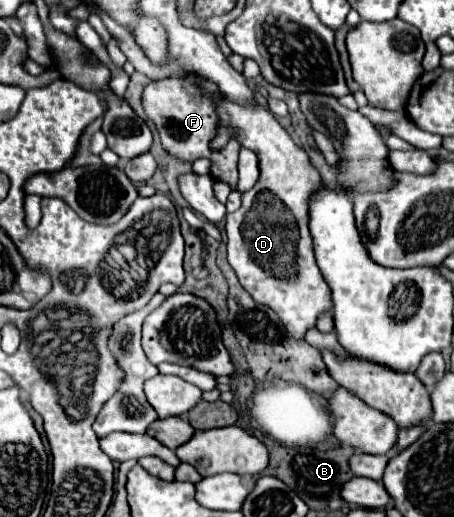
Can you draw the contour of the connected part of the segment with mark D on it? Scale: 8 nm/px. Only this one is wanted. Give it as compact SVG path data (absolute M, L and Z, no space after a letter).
M182 73L180 77L192 79L192 83L202 89L204 97L216 103L218 129L210 149L224 149L234 137L260 159L260 179L250 191L242 193L242 207L226 215L228 263L254 301L274 309L290 337L304 339L306 331L316 325L316 317L322 311L332 309L330 287L316 265L308 231L308 197L320 187L322 179L304 149L292 141L266 107L230 101L216 83L198 77L196 73Z

